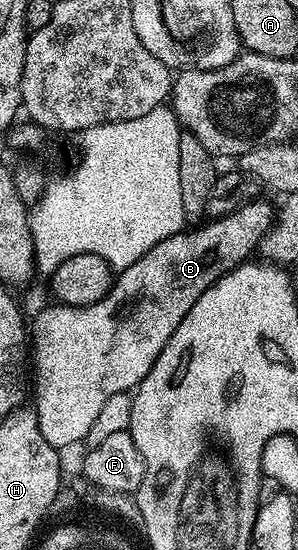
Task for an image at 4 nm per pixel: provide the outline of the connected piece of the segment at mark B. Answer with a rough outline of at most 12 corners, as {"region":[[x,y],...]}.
{"region":[[274,206],[154,244],[89,306],[33,322],[34,409],[83,443],[198,296],[249,261]]}

